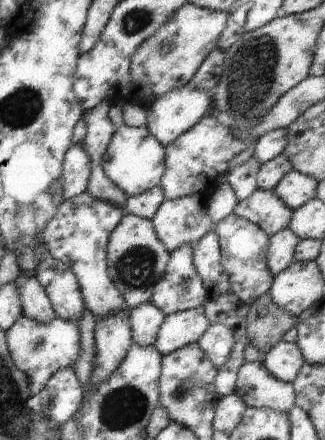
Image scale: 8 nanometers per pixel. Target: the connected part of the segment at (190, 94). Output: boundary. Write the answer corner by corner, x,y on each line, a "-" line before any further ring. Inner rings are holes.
180,86
169,90
158,97
151,105
147,105
146,128
149,133
164,147
173,143
180,135
196,126
213,106
212,93
201,88

